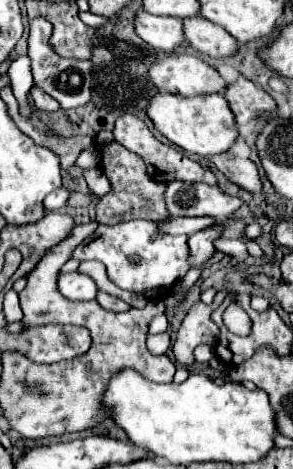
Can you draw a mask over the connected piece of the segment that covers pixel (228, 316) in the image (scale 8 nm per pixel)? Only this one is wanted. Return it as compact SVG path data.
M233 302L231 306L225 310L223 322L225 322L227 330L233 332L233 334L243 336L243 334L249 334L249 332L251 332L251 318L247 316L247 312L236 302Z

